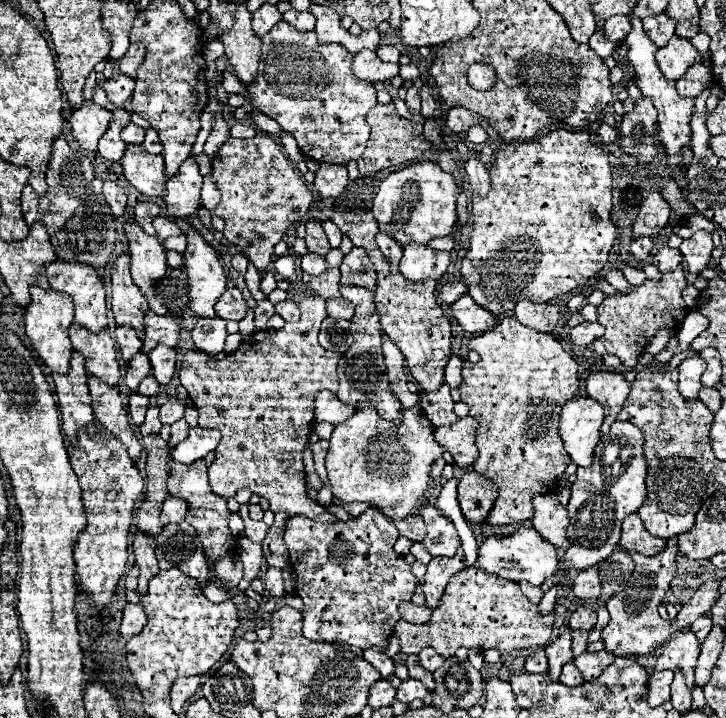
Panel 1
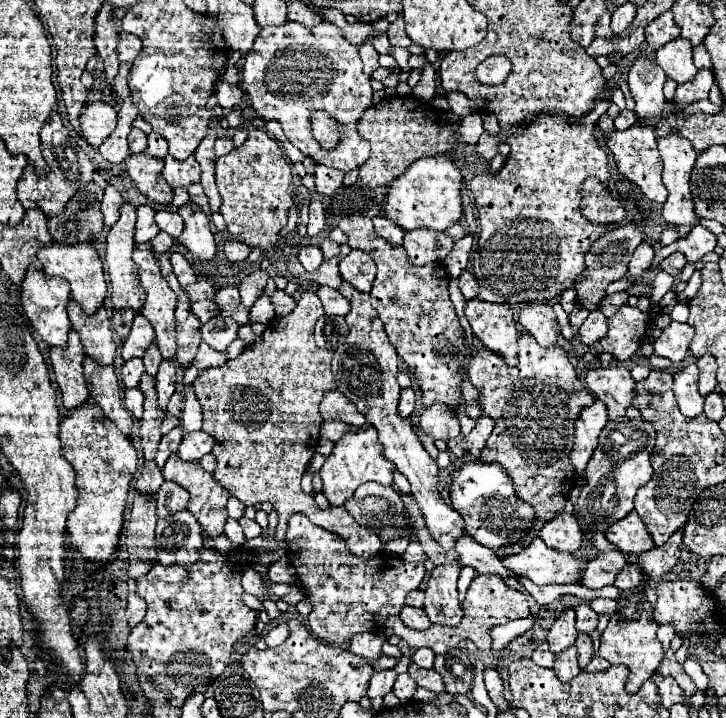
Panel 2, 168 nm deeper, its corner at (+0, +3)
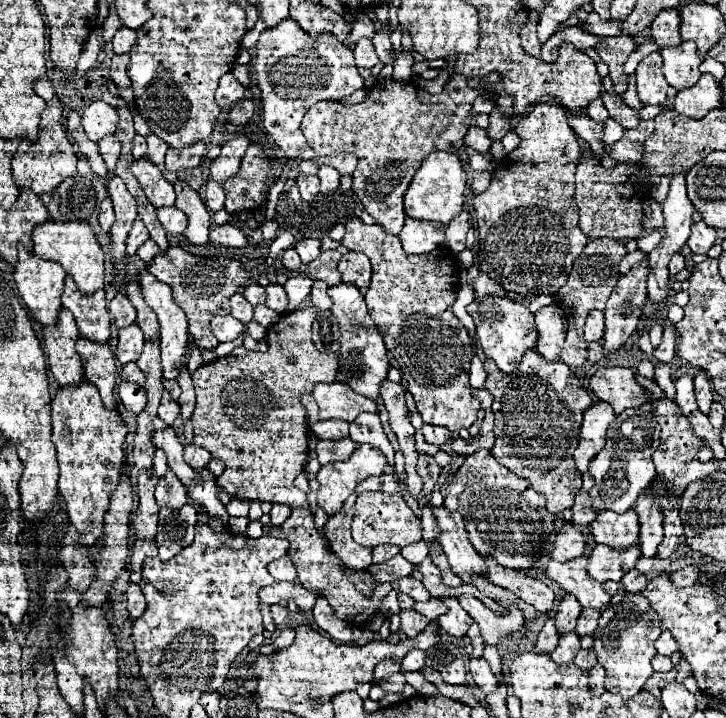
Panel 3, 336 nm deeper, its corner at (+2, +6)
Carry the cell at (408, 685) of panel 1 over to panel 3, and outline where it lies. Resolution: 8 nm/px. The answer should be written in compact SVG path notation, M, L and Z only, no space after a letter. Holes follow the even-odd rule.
M396 673L396 675L388 677L388 679L384 679L384 681L380 683L380 687L382 687L384 691L388 691L388 693L402 693L404 687L406 687L404 675L402 675L402 673Z

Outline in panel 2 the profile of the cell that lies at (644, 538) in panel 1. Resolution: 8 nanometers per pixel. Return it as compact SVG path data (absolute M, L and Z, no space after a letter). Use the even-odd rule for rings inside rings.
M636 510L630 512L626 518L610 524L610 528L606 530L606 540L626 554L642 554L654 548L652 538L648 536L644 522L640 520Z

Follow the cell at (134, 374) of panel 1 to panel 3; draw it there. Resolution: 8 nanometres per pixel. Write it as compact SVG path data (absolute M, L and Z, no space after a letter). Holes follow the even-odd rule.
M126 363L126 365L122 367L120 377L122 377L124 381L134 381L134 383L138 383L138 385L144 385L144 375L142 375L142 371L140 371L136 363Z

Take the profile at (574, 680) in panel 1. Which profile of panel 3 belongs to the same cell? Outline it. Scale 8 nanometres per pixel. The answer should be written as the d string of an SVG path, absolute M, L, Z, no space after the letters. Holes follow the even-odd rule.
M566 633L560 637L558 647L550 657L556 665L570 665L578 649L580 649L580 637L576 633Z

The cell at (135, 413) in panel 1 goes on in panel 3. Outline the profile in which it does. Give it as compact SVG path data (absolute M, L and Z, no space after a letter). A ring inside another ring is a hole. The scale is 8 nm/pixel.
M122 381L118 387L118 395L120 395L122 405L128 411L132 411L134 415L138 415L146 407L146 391L144 391L144 387L140 387L136 383Z

